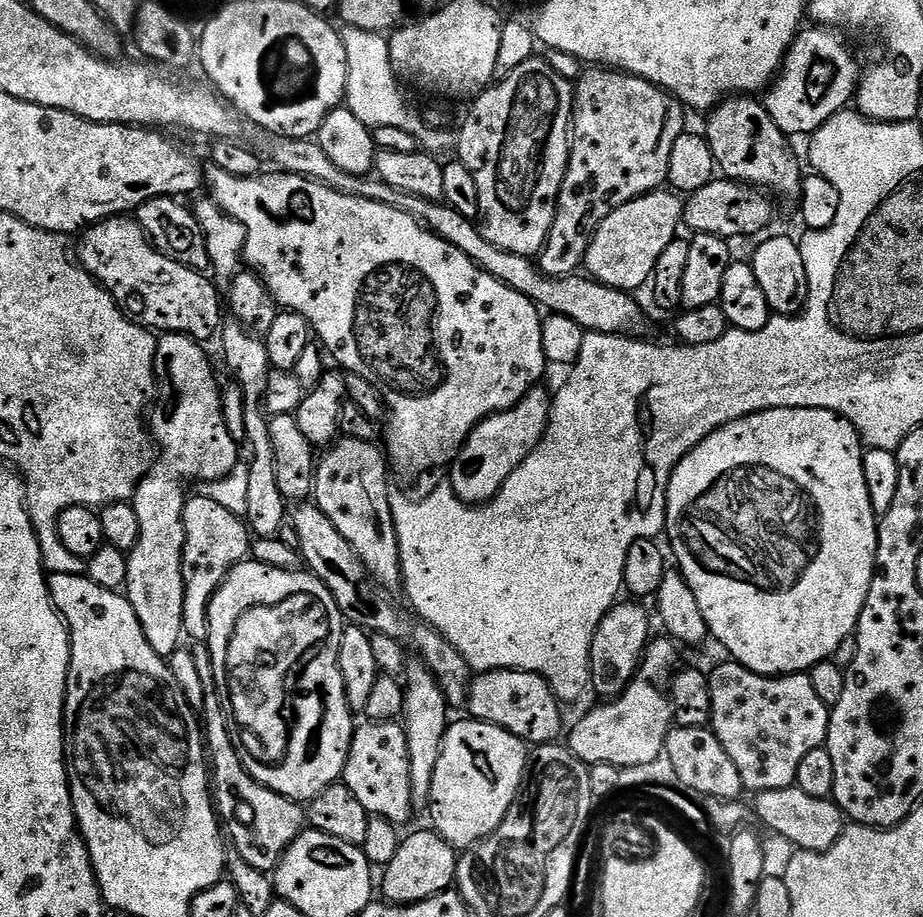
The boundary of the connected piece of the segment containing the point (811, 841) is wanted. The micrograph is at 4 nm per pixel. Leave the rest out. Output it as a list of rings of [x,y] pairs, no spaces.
[[[795,786],[782,790],[766,790],[755,793],[756,816],[772,832],[777,832],[784,840],[789,840],[793,849],[802,852],[825,852],[838,842],[844,833],[846,817],[831,799],[810,798]]]

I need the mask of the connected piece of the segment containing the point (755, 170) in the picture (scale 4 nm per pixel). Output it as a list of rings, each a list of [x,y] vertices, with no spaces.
[[[748,94],[729,96],[707,113],[708,145],[714,150],[716,167],[729,180],[750,184],[780,196],[799,197],[802,171],[789,137],[770,118],[759,99]]]

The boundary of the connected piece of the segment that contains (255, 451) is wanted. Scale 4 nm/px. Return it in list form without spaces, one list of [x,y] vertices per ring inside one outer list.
[[[228,318],[223,321],[218,333],[220,348],[224,351],[224,364],[232,371],[231,379],[244,392],[244,413],[246,414],[247,443],[252,444],[252,461],[246,464],[250,486],[246,493],[246,523],[257,537],[276,536],[286,524],[286,501],[282,490],[278,490],[278,474],[274,466],[274,450],[270,442],[270,432],[265,409],[262,407],[264,391],[268,385],[270,365],[268,351],[263,339],[247,329],[239,320]]]

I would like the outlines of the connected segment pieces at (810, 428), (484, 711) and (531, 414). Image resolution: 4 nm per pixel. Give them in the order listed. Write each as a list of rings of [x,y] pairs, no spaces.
[[[771,408],[755,412],[722,425],[714,430],[694,450],[690,450],[672,471],[666,498],[664,527],[670,556],[676,559],[675,567],[684,575],[694,598],[698,598],[698,610],[706,618],[711,639],[717,640],[731,659],[759,676],[790,676],[807,673],[816,664],[835,657],[842,638],[853,635],[856,623],[864,609],[872,578],[876,574],[876,538],[878,517],[870,506],[870,494],[866,490],[864,454],[866,448],[856,428],[837,412],[821,408]]]
[[[500,669],[479,673],[471,679],[466,710],[473,719],[508,730],[532,746],[555,741],[562,728],[562,708],[544,676],[520,669]]]
[[[534,386],[513,408],[486,417],[466,438],[450,465],[450,487],[463,504],[487,504],[502,490],[506,478],[540,445],[552,409],[552,396],[544,386]]]

